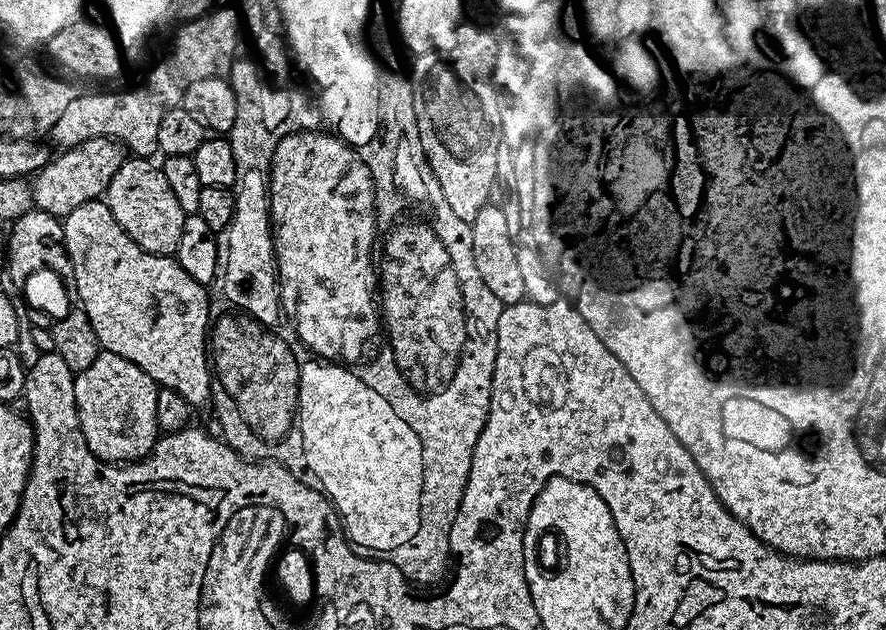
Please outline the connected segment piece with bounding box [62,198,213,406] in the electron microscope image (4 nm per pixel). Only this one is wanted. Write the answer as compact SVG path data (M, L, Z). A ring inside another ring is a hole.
M103 199L86 201L86 203L69 213L68 216L63 217L62 223L64 228L64 246L74 268L74 282L76 283L74 292L76 296L80 295L79 307L89 316L90 325L94 328L94 333L97 335L101 349L105 352L113 352L130 362L134 362L134 366L138 366L142 370L146 370L146 374L150 374L150 378L157 386L160 388L170 388L178 394L182 394L182 398L186 398L188 404L193 406L199 406L199 404L207 405L212 399L213 378L208 350L208 337L210 335L210 325L208 322L209 289L194 278L190 278L190 274L186 274L186 270L182 270L180 263L171 255L155 256L153 253L147 253L146 250L140 249L115 220L114 214L111 213Z

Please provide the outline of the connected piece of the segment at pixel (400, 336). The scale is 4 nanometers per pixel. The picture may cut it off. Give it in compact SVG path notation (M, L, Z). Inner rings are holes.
M400 224L392 236L388 236L388 260L384 260L384 308L388 308L388 328L392 328L393 341L393 359L396 361L399 370L410 382L420 384L425 392L442 394L448 391L452 382L456 378L456 373L460 370L460 364L463 363L466 355L466 342L468 341L468 332L470 325L470 312L464 309L464 288L460 285L462 280L461 273L455 271L455 265L452 260L452 253L446 250L443 240L432 232L432 224Z

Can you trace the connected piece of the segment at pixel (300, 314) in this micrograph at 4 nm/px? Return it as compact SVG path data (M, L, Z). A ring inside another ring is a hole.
M293 131L293 132L289 132L289 134L288 134L288 135L287 135L287 136L286 136L286 138L284 138L284 139L280 139L280 140L279 140L279 144L278 144L278 147L277 147L277 149L276 149L276 150L275 150L275 152L274 152L274 160L273 160L273 162L272 162L272 163L271 163L271 174L270 174L270 176L269 176L269 183L266 183L266 190L264 190L264 195L263 195L263 198L264 198L264 218L265 218L265 223L266 223L266 225L267 225L267 229L266 229L266 233L267 233L267 236L268 236L268 249L269 249L269 252L270 252L270 253L271 253L271 260L270 260L270 264L272 264L272 276L274 276L274 294L276 294L276 318L274 318L274 320L272 320L272 322L254 322L254 324L255 324L255 325L256 325L256 328L260 328L260 331L261 331L261 332L264 332L264 334L265 334L265 335L268 335L268 336L272 336L272 339L274 339L274 340L279 340L279 342L280 342L280 344L283 344L283 346L284 346L284 348L286 348L286 349L288 349L288 355L290 355L290 356L291 356L291 357L292 357L292 362L293 362L293 364L294 364L294 365L295 365L295 370L296 370L296 393L297 393L297 395L298 395L298 398L300 398L300 397L301 397L301 396L302 396L302 388L304 388L304 372L305 372L305 369L306 369L306 368L308 368L308 365L312 365L312 364L320 364L320 365L322 365L322 366L342 366L342 367L346 367L346 368L349 368L349 369L352 369L352 370L360 370L360 368L364 368L364 366L372 366L372 364L374 364L374 362L376 362L376 360L378 360L378 358L380 358L380 356L382 356L382 354L384 354L384 352L386 352L386 350L387 350L387 349L386 349L386 322L384 322L384 320L386 320L386 318L384 318L384 310L382 310L382 296L380 296L380 286L378 286L378 256L376 256L376 250L378 250L378 196L376 196L376 190L374 190L374 180L373 180L373 178L372 178L372 174L371 174L371 172L370 172L370 170L369 170L369 168L368 168L368 163L367 163L367 161L366 161L366 160L365 160L365 159L364 159L364 158L363 158L363 157L362 157L362 158L360 158L360 157L359 157L359 156L358 156L358 155L357 155L357 154L359 154L359 153L358 153L358 152L357 152L357 151L356 151L356 150L355 150L355 149L354 149L354 148L353 148L353 147L351 147L351 146L349 146L349 145L348 145L348 144L346 144L346 143L345 143L345 142L344 142L344 141L342 141L342 139L341 139L341 137L338 137L338 136L337 136L337 135L334 135L334 134L331 134L331 133L328 133L328 132L325 132L325 133L326 133L326 134L324 134L324 133L322 133L322 132L296 132L296 131Z

